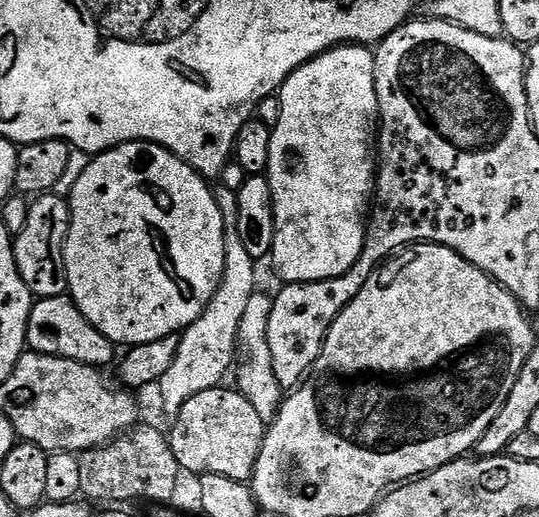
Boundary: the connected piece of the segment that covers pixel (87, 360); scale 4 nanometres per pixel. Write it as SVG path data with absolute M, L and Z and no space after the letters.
M68 294L50 299L37 299L31 309L31 317L27 321L27 337L25 338L28 350L39 355L58 355L71 361L79 361L88 367L108 368L113 359L115 344L75 306Z

